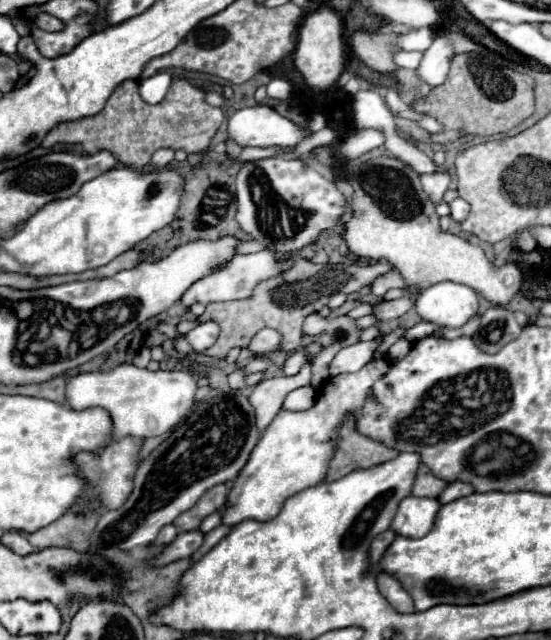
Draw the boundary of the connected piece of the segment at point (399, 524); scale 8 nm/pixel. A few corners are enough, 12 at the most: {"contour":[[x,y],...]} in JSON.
{"contour":[[407,497],[393,519],[393,531],[423,537],[431,531],[441,503]]}

